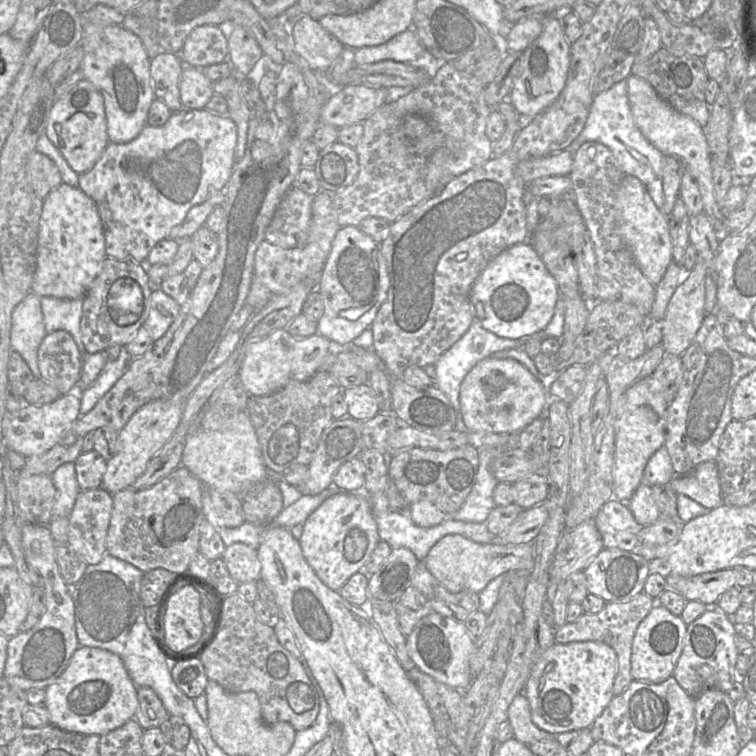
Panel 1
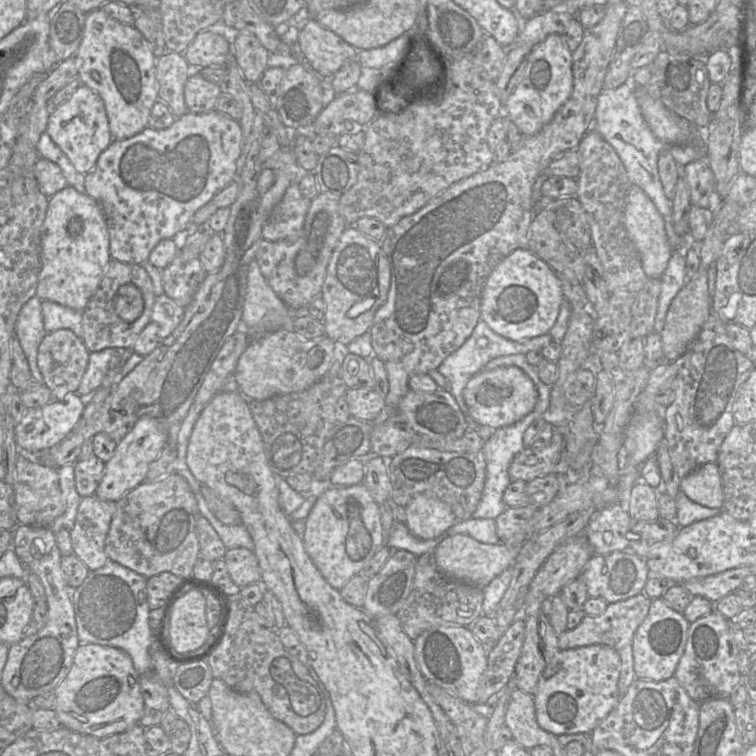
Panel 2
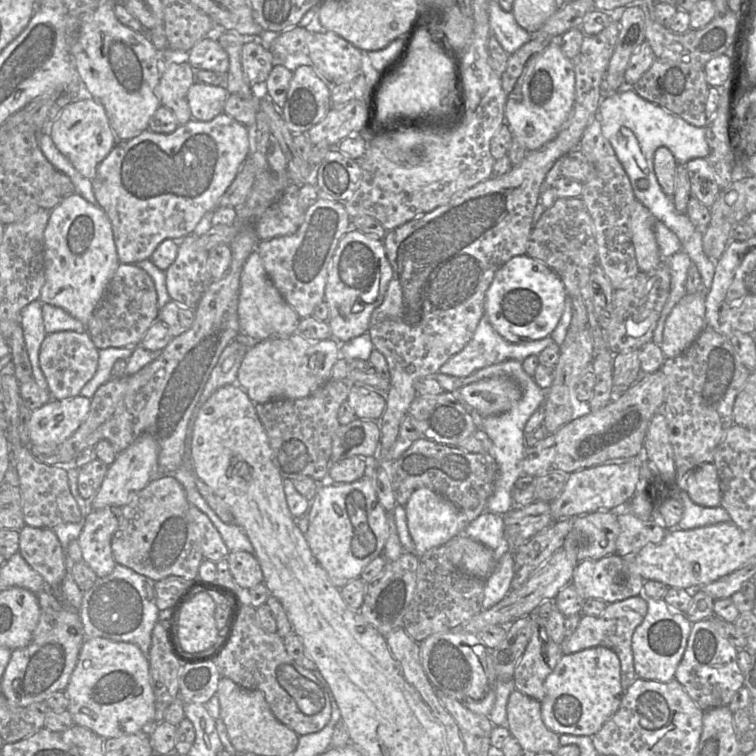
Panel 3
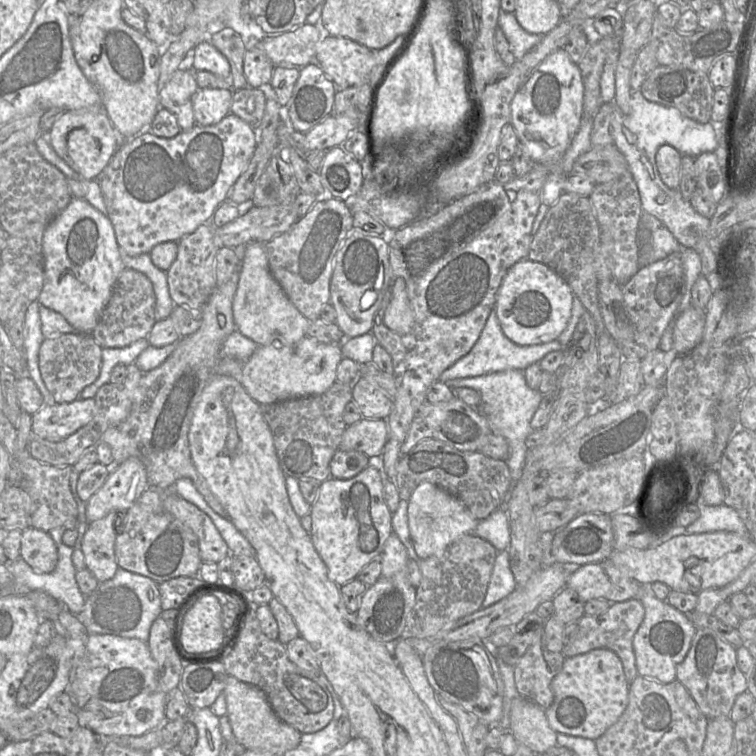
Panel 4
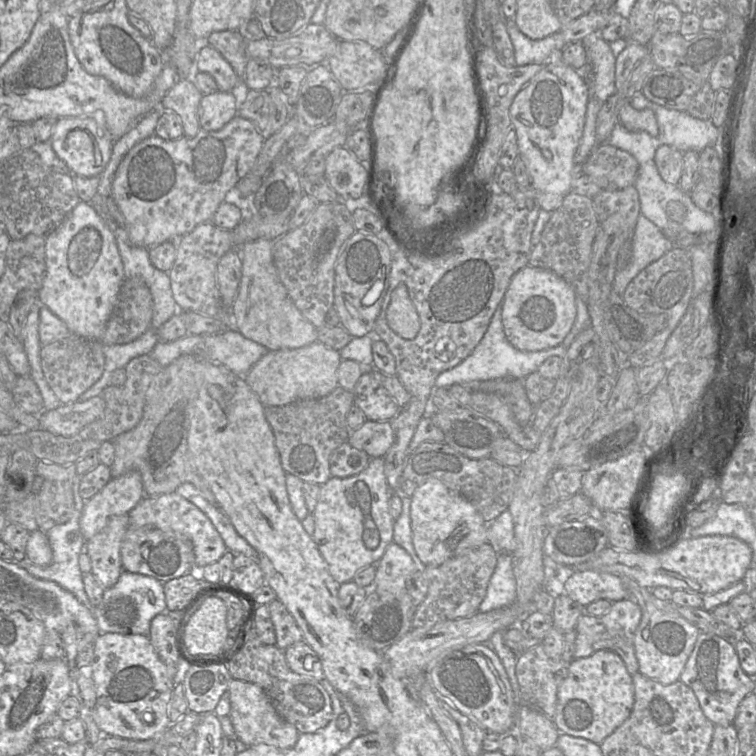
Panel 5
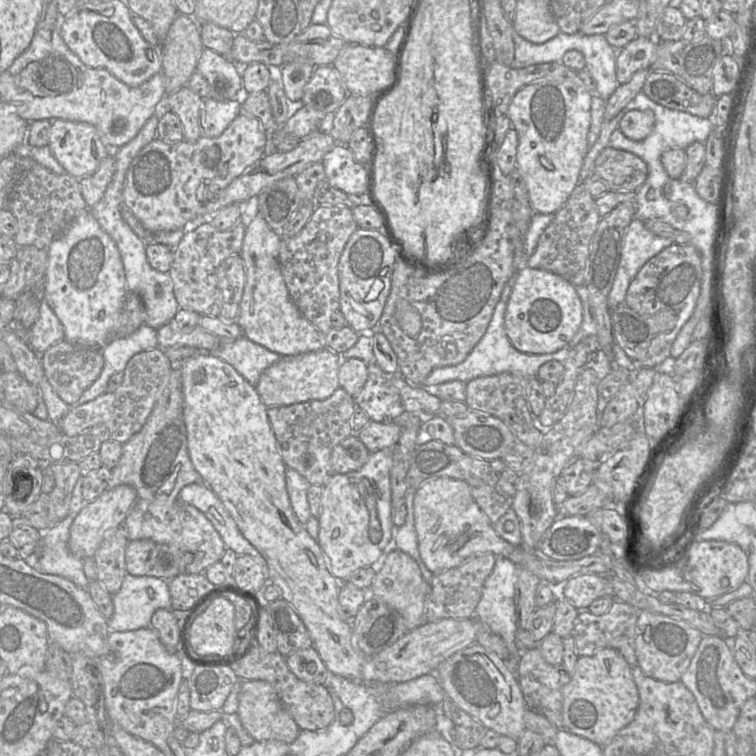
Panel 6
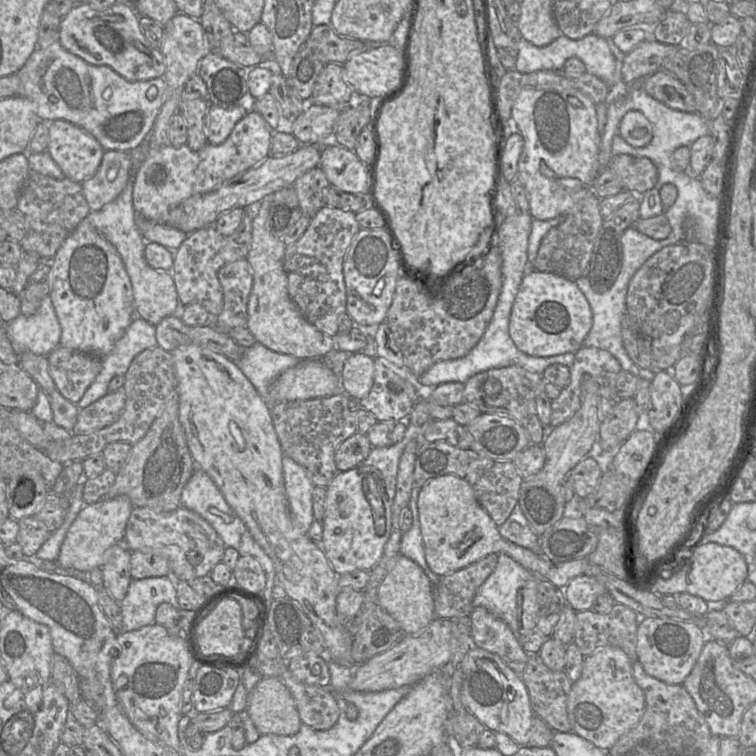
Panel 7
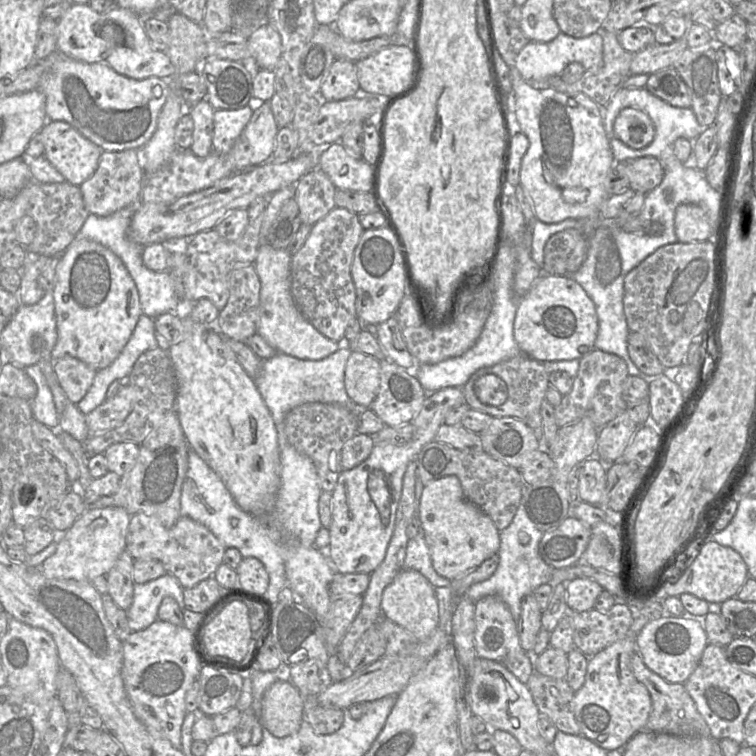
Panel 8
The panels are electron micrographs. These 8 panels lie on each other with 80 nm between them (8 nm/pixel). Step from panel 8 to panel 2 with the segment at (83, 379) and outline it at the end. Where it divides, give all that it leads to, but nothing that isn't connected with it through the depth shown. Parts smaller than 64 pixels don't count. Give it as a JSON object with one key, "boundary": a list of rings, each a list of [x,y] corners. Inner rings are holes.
{"boundary":[[[58,329],[47,333],[38,347],[37,365],[44,384],[56,400],[77,392],[87,369],[90,352],[84,342],[69,329]]]}

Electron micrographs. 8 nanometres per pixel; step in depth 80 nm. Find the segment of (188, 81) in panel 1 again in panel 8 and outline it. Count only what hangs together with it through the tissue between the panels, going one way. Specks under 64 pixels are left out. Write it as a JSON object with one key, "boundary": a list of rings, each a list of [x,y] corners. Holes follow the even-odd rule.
{"boundary":[[[247,105],[237,110],[215,110],[213,151],[219,154],[229,152],[240,137],[253,112]]]}

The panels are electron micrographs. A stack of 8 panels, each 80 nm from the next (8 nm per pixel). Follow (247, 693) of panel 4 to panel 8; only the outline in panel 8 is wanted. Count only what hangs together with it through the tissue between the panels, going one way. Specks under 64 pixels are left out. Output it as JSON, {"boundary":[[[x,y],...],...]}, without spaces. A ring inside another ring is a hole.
{"boundary":[[[276,680],[262,700],[262,726],[278,738],[296,733],[303,721],[303,698],[290,680]]]}

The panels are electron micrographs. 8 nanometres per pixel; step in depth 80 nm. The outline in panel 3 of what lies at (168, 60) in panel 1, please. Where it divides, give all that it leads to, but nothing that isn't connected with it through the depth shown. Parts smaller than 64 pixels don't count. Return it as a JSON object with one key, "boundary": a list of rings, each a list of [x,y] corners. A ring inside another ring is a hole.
{"boundary":[[[161,60],[161,74],[158,83],[160,105],[172,111],[179,125],[184,125],[192,119],[187,93],[196,81],[194,74],[195,70],[186,61],[177,63]]]}

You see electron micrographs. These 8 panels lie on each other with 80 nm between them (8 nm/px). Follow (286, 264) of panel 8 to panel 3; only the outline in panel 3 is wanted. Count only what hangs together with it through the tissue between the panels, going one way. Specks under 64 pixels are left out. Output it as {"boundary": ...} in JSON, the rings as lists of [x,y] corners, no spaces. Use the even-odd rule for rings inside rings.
{"boundary":[[[257,250],[249,255],[241,273],[238,317],[241,334],[255,341],[266,340],[273,336],[292,335],[297,332],[301,319],[273,284]]]}

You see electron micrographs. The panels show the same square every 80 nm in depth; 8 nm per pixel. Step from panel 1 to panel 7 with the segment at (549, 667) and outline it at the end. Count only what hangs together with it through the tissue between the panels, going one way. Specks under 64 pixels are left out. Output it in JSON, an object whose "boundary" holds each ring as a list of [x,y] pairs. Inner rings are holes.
{"boundary":[[[604,647],[586,656],[580,678],[573,683],[567,703],[568,718],[572,731],[590,741],[596,747],[608,751],[619,738],[638,724],[645,710],[645,695],[632,674],[633,662],[619,647]]]}

